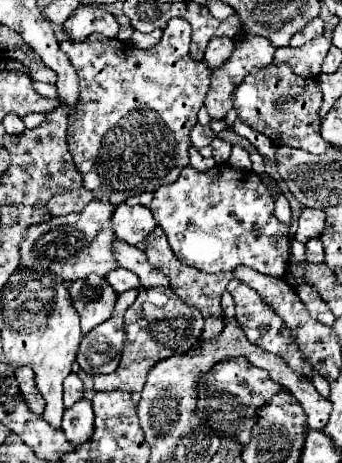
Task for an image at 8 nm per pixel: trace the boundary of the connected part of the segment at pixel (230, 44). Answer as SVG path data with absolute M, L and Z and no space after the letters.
M214 37L208 43L208 49L204 53L204 63L210 71L216 71L234 51L234 41L230 37Z

